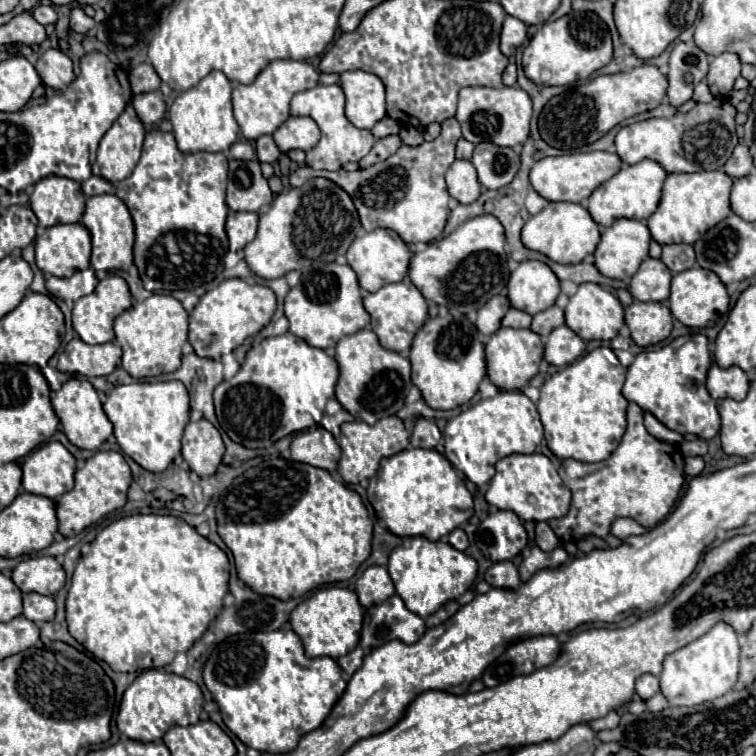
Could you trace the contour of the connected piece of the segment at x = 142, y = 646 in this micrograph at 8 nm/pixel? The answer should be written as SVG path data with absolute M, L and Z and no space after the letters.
M154 513L147 516L133 514L103 528L91 542L89 554L79 560L67 594L69 634L115 672L163 668L173 662L175 654L187 652L221 612L227 582L227 554L197 534L185 520Z

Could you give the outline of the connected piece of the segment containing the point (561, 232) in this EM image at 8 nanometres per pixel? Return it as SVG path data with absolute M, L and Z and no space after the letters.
M549 202L539 214L531 216L521 230L521 242L525 248L545 254L557 264L577 264L585 256L593 254L599 244L599 226L591 218L585 206L573 202Z

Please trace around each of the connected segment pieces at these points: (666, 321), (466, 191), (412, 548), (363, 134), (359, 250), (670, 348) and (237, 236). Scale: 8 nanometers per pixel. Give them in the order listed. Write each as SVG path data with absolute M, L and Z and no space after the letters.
M633 302L631 306L625 308L625 324L629 326L631 330L631 340L641 346L641 348L647 348L647 346L653 346L653 344L659 344L661 340L665 340L669 334L671 334L671 328L673 328L673 316L669 312L669 308L663 304L663 302Z
M455 160L447 170L449 194L461 204L473 204L481 194L481 184L477 180L475 166L469 160Z
M415 536L407 546L399 546L391 552L387 570L395 582L397 594L405 600L405 606L411 612L417 612L421 618L437 612L445 602L457 600L465 590L471 588L477 576L477 562L465 552L455 550L445 542L431 542L425 536Z
M317 84L305 92L297 92L291 100L291 116L309 116L321 128L321 140L313 150L307 152L307 166L315 170L339 170L345 162L359 162L375 144L375 136L369 130L355 128L343 114L345 96L339 84L325 86Z
M377 228L373 232L367 232L361 238L357 238L349 246L349 252L345 256L347 256L347 264L357 274L359 286L367 292L377 292L385 284L401 282L407 274L407 266L411 260L411 252L409 252L407 244L399 238L399 234L395 234L393 230L387 230L387 228Z
M687 334L675 338L659 350L641 352L627 370L623 396L629 402L649 410L661 424L679 434L695 434L701 440L711 440L719 432L717 402L705 388L707 372L711 366L709 340L705 334Z
M229 212L225 230L229 236L229 248L241 250L257 234L257 214L255 212Z

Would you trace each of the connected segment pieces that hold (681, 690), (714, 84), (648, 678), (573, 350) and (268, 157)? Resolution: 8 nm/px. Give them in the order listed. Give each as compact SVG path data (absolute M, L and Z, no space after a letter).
M717 622L707 634L671 652L665 658L661 672L661 692L671 706L697 706L727 694L737 682L737 674L739 674L739 638L729 624Z
M725 52L711 58L709 72L707 72L707 84L709 84L711 94L715 98L725 98L733 90L733 84L739 72L741 72L741 62L737 54Z
M643 674L643 676L637 680L635 688L637 688L637 694L639 694L643 700L649 700L649 698L653 698L653 696L659 692L659 678L657 678L657 676L651 676L651 674Z
M567 326L555 328L545 338L545 360L553 366L567 366L575 362L585 350L585 342Z
M259 136L255 140L255 148L257 148L257 158L259 162L267 162L273 164L279 158L279 148L273 140L273 136Z

